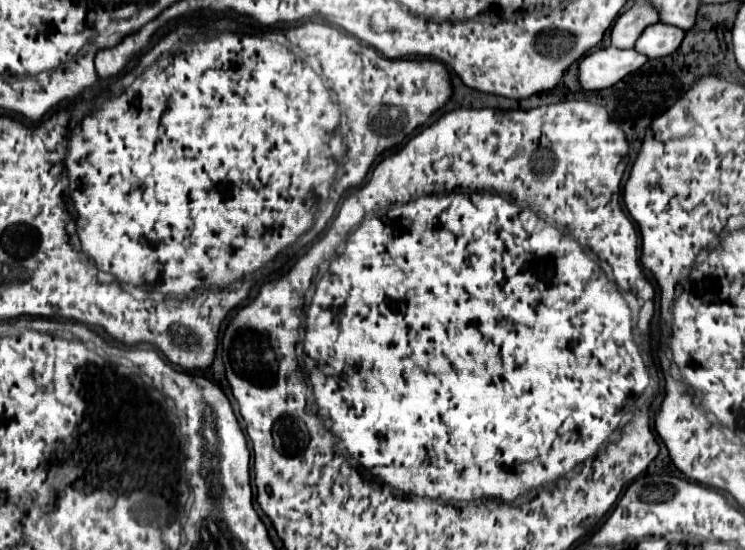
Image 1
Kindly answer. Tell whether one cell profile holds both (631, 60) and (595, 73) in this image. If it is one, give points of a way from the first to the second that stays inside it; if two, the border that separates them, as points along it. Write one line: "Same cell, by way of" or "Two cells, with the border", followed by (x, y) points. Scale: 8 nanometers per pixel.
Same cell, by way of (613, 65)

